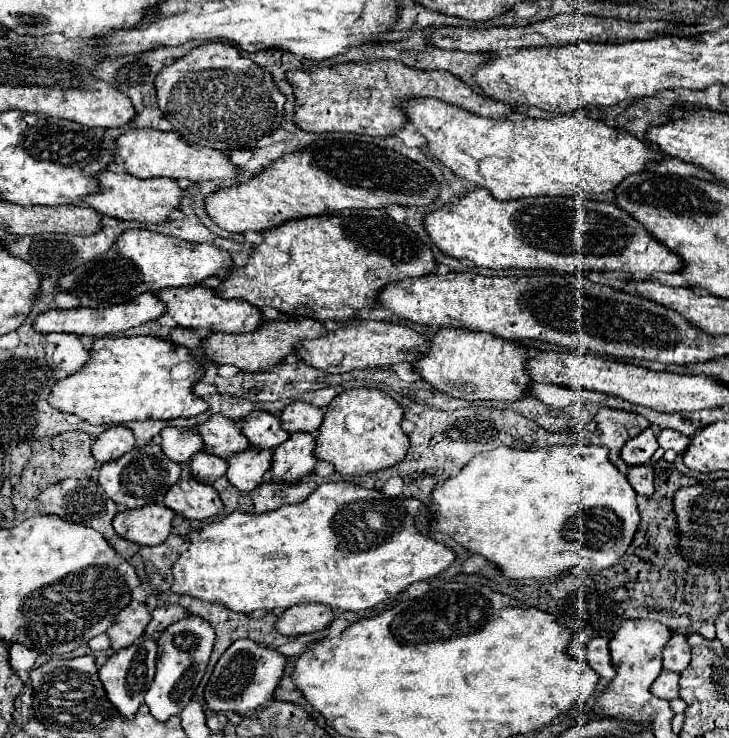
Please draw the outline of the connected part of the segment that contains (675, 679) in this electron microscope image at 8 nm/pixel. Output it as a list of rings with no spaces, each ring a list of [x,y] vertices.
[[[663,671],[657,679],[655,685],[651,687],[651,693],[657,693],[661,699],[677,699],[679,697],[679,673],[669,673]]]

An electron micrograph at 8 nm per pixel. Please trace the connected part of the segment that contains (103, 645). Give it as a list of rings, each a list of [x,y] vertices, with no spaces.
[[[103,633],[103,635],[99,635],[99,637],[93,637],[87,645],[89,645],[91,651],[107,651],[107,649],[111,647],[111,641],[109,641],[109,635]]]

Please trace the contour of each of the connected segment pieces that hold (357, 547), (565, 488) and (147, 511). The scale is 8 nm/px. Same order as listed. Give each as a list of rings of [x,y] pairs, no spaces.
[[[337,481],[337,483],[323,483],[305,501],[295,503],[295,505],[283,505],[275,511],[265,511],[261,515],[235,511],[221,521],[205,525],[203,529],[199,529],[199,535],[197,535],[197,531],[191,533],[189,549],[185,553],[181,553],[181,557],[173,565],[173,587],[171,587],[171,591],[185,593],[185,595],[205,599],[205,601],[219,601],[219,603],[223,603],[225,607],[229,607],[237,613],[253,613],[257,609],[267,609],[267,611],[289,609],[289,607],[299,605],[299,603],[323,603],[323,605],[331,605],[333,609],[341,609],[341,611],[363,611],[363,609],[375,607],[377,603],[391,599],[397,593],[405,591],[411,583],[439,575],[441,571],[445,571],[457,559],[455,551],[451,551],[445,545],[433,541],[431,537],[421,535],[421,531],[415,525],[415,519],[417,519],[421,505],[423,503],[415,497],[387,497],[379,489],[365,489],[365,487],[361,487],[353,481]]]
[[[555,445],[555,447],[543,447],[543,449],[513,449],[513,447],[497,447],[489,453],[481,453],[475,455],[463,469],[459,475],[447,479],[443,485],[439,485],[433,491],[433,503],[439,507],[437,513],[433,513],[433,531],[445,533],[451,539],[455,539],[459,545],[467,547],[471,553],[481,553],[485,555],[489,561],[493,561],[495,565],[499,565],[499,569],[511,577],[511,579],[547,579],[547,577],[555,577],[565,569],[571,567],[585,567],[585,569],[605,569],[615,565],[627,551],[627,547],[631,545],[635,531],[641,523],[641,515],[637,511],[637,501],[635,501],[635,489],[631,487],[627,475],[623,475],[611,461],[609,461],[609,451],[605,447],[595,447],[595,445]]]
[[[149,503],[143,509],[119,511],[113,517],[113,529],[137,545],[159,545],[171,531],[173,515],[165,505]]]

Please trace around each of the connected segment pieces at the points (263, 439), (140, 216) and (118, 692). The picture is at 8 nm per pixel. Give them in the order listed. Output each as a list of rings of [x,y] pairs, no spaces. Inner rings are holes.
[[[255,409],[243,419],[243,435],[249,439],[251,445],[255,447],[265,447],[265,449],[275,449],[283,441],[287,441],[289,433],[283,431],[279,417],[271,415],[269,411]]]
[[[101,171],[95,175],[99,183],[99,191],[85,195],[81,205],[95,209],[101,215],[115,217],[115,219],[131,219],[141,223],[161,223],[167,221],[167,215],[179,207],[183,189],[173,179],[139,179],[129,173],[113,173]]]
[[[139,637],[139,641],[135,641],[133,645],[113,653],[107,659],[107,663],[99,669],[99,677],[103,681],[109,701],[123,713],[123,717],[133,717],[139,705],[143,703],[143,697],[155,677],[155,657],[157,657],[157,641],[149,637]]]

